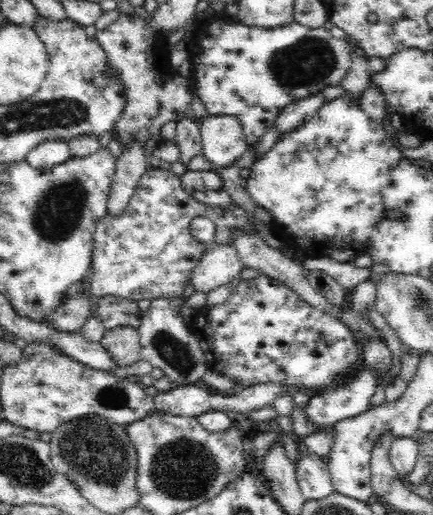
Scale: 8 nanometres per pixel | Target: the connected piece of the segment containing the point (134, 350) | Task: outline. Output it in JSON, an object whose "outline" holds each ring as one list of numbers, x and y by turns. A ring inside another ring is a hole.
{"outline":[[130,326,107,330,100,343,120,368,133,365,142,359,139,334]]}

